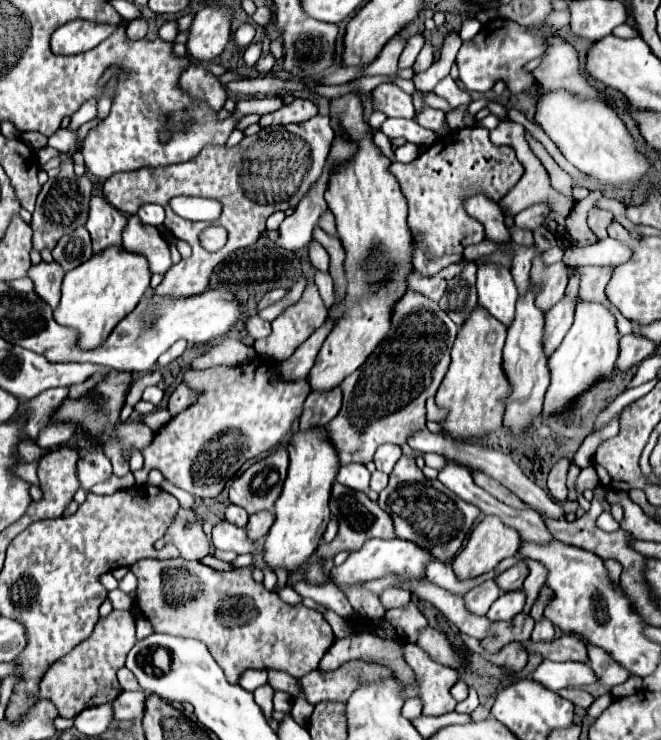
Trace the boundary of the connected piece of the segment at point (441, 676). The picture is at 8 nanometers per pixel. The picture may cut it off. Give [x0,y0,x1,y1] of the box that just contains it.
[401,643,459,715]

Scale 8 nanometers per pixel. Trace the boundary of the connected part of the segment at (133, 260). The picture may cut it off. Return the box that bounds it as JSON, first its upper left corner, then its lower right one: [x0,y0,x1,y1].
[53,247,151,351]

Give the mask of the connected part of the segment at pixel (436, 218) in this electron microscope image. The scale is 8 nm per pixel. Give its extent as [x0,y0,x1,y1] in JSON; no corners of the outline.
[389,127,523,259]

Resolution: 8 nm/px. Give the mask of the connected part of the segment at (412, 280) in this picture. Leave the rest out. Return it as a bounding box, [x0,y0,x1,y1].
[407,265,459,301]

